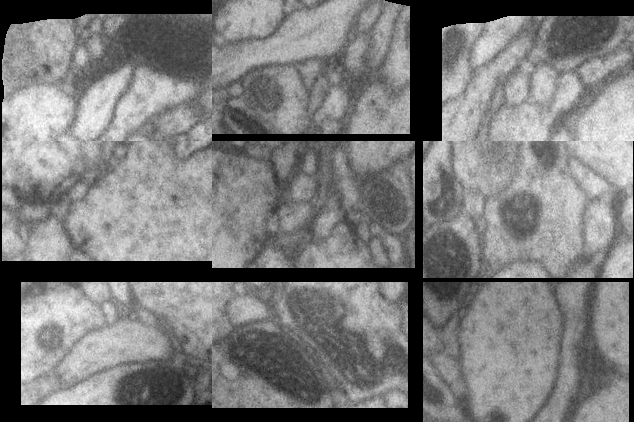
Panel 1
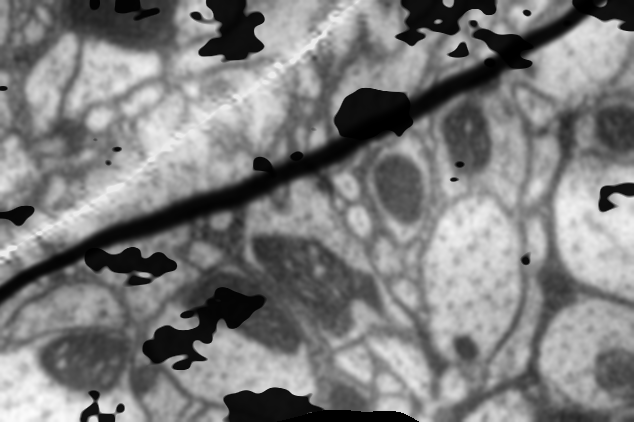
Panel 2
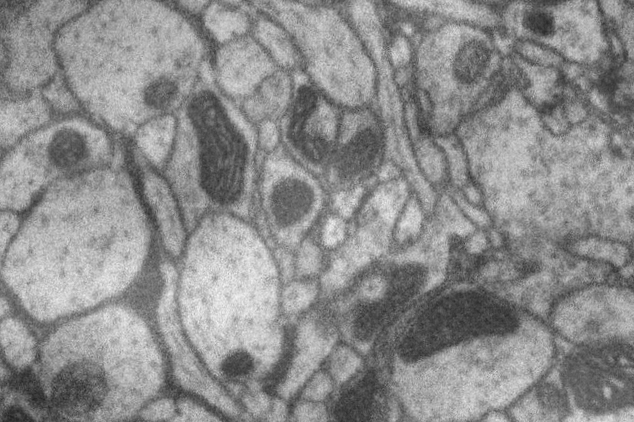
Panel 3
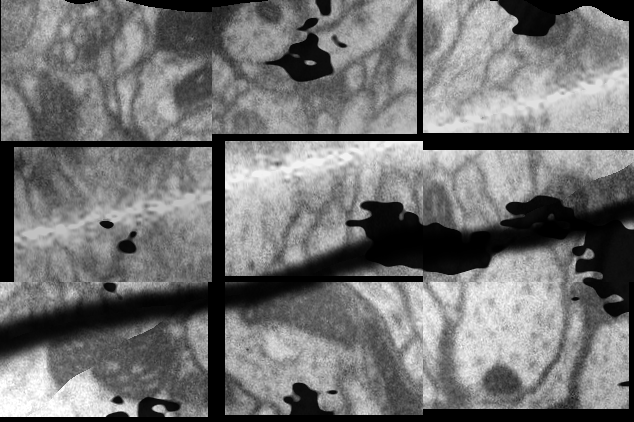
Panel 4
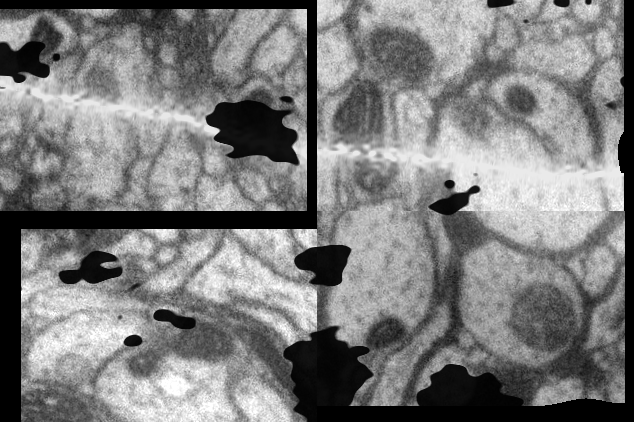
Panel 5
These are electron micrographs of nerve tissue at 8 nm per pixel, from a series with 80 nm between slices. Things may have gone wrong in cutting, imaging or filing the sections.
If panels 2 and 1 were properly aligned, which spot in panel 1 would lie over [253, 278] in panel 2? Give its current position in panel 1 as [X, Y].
[282, 332]

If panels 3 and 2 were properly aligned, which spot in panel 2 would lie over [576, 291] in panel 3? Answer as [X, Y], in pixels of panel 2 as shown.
[116, 280]

